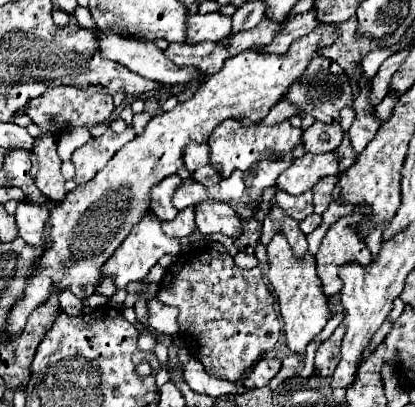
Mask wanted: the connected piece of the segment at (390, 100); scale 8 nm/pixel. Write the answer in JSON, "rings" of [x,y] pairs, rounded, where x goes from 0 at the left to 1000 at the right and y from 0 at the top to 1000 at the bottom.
{"rings":[[[935,229],[928,246],[920,246],[920,251],[906,260],[904,285],[913,290],[913,300],[928,300],[928,295],[942,290],[942,270],[947,270],[957,251],[959,243],[952,241],[952,233]]]}

